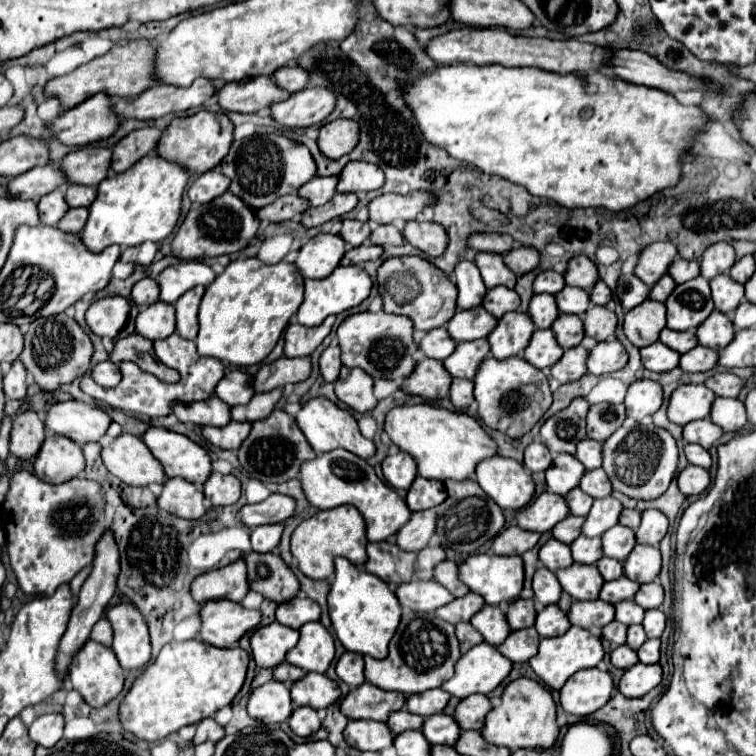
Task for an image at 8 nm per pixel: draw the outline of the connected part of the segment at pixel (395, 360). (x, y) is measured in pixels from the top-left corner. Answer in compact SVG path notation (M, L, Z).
M385 311L379 313L355 313L345 317L345 321L337 327L341 361L347 367L359 367L373 379L393 379L399 381L403 375L407 377L415 361L411 355L417 351L417 343L413 341L413 323L403 315L389 315Z

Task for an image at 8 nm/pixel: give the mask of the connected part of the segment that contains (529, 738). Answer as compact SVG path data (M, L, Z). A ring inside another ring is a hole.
M527 677L511 681L501 695L501 705L493 707L487 713L485 725L481 727L481 735L483 739L487 739L487 743L495 743L511 751L527 747L549 749L559 735L559 725L555 723L555 703L551 693L543 685Z

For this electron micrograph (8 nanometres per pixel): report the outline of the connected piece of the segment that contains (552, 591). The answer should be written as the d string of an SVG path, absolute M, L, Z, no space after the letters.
M545 567L537 569L535 575L533 575L533 581L531 581L531 587L535 591L535 597L543 605L551 605L551 603L559 601L561 585L559 585L559 581L557 581L557 577L555 577L553 571L549 571Z

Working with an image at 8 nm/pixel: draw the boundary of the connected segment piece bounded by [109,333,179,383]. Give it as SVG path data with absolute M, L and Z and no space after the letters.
M133 333L129 337L119 339L115 343L113 351L109 353L109 361L113 361L113 363L133 361L143 371L155 375L157 379L163 379L167 383L177 383L179 381L179 371L167 369L163 363L159 363L159 359L153 359L153 343L139 333Z

